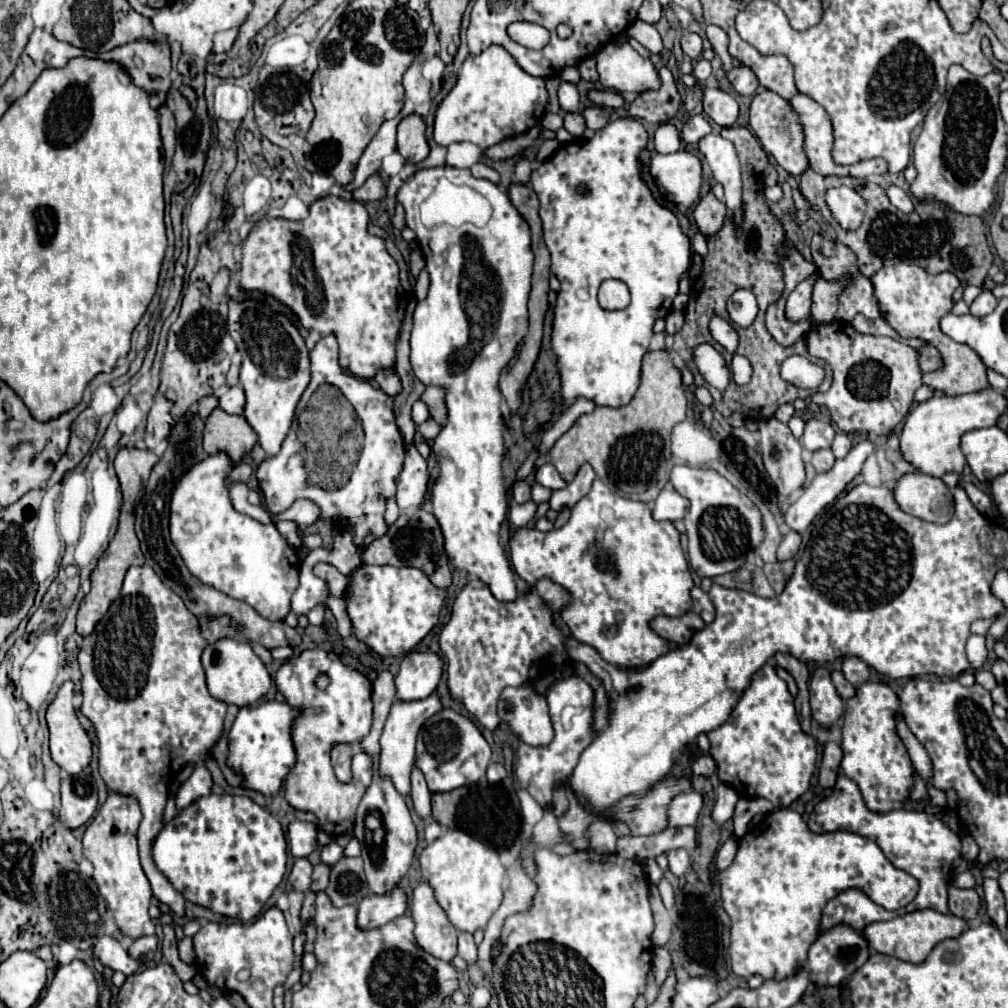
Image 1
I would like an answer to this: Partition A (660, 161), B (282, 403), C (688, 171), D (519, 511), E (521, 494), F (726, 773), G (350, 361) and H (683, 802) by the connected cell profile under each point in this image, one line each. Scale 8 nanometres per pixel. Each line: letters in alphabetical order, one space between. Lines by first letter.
A C
B
D
E
F
G
H

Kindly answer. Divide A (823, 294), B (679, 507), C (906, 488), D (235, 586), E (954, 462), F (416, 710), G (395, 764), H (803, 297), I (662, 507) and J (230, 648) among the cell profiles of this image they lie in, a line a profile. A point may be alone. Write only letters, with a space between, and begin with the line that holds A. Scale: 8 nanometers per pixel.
A
B I
C
D
E
F G
H
J

